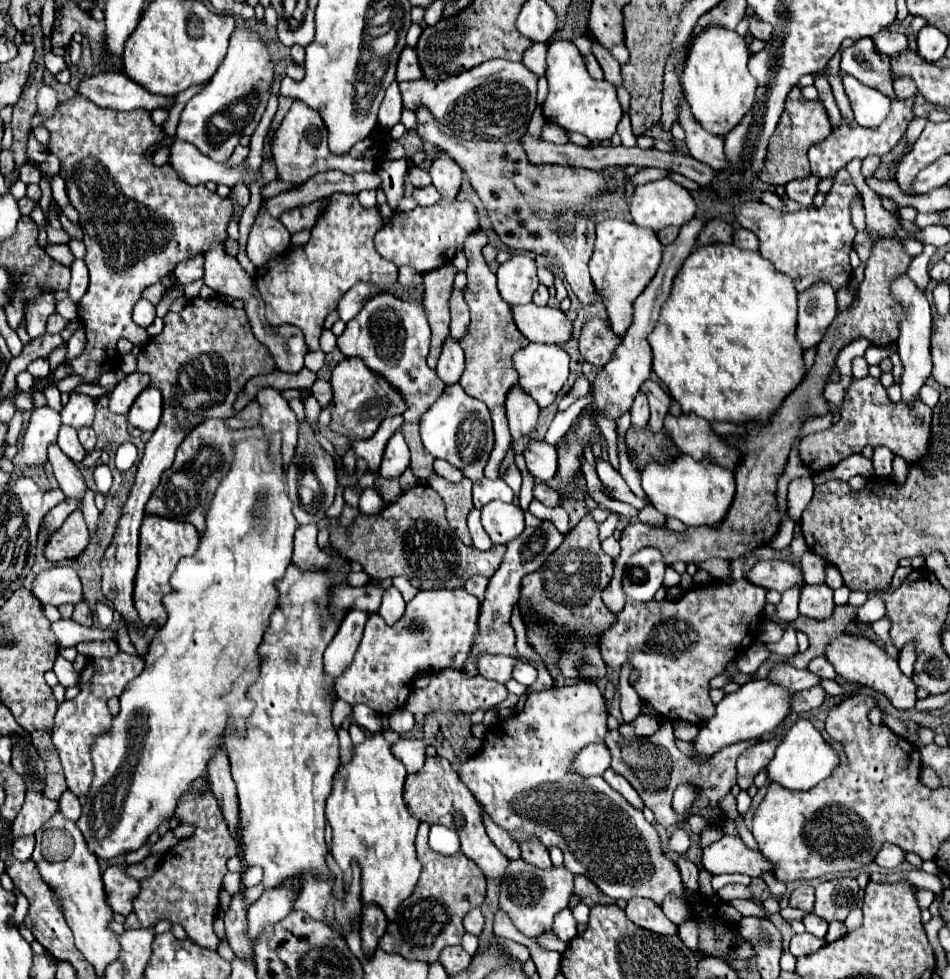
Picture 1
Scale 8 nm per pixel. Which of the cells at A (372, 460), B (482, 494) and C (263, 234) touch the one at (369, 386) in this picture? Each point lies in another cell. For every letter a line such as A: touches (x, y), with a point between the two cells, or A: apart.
A: touches (376, 428)
B: apart
C: apart

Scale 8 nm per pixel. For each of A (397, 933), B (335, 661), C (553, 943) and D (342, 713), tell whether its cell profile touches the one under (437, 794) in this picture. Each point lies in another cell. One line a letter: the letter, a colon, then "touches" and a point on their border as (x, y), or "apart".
A: touches (475, 864)
B: apart
C: apart
D: apart

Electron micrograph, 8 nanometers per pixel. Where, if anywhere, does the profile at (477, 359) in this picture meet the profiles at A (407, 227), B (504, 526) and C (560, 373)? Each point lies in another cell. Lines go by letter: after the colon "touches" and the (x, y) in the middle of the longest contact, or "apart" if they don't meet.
A: touches (469, 236)
B: apart
C: touches (515, 365)

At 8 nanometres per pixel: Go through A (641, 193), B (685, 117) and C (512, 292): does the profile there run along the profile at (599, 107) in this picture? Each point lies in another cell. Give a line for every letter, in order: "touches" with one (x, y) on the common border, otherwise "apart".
A: apart
B: apart
C: apart

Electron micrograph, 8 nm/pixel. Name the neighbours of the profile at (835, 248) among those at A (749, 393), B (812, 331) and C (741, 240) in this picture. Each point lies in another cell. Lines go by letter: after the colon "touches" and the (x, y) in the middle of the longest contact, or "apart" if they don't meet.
A: touches (778, 270)
B: touches (817, 284)
C: touches (753, 233)

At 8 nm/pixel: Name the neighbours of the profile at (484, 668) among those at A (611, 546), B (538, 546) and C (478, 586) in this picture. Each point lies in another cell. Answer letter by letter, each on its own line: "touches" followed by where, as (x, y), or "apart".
A: apart
B: touches (497, 653)
C: apart

